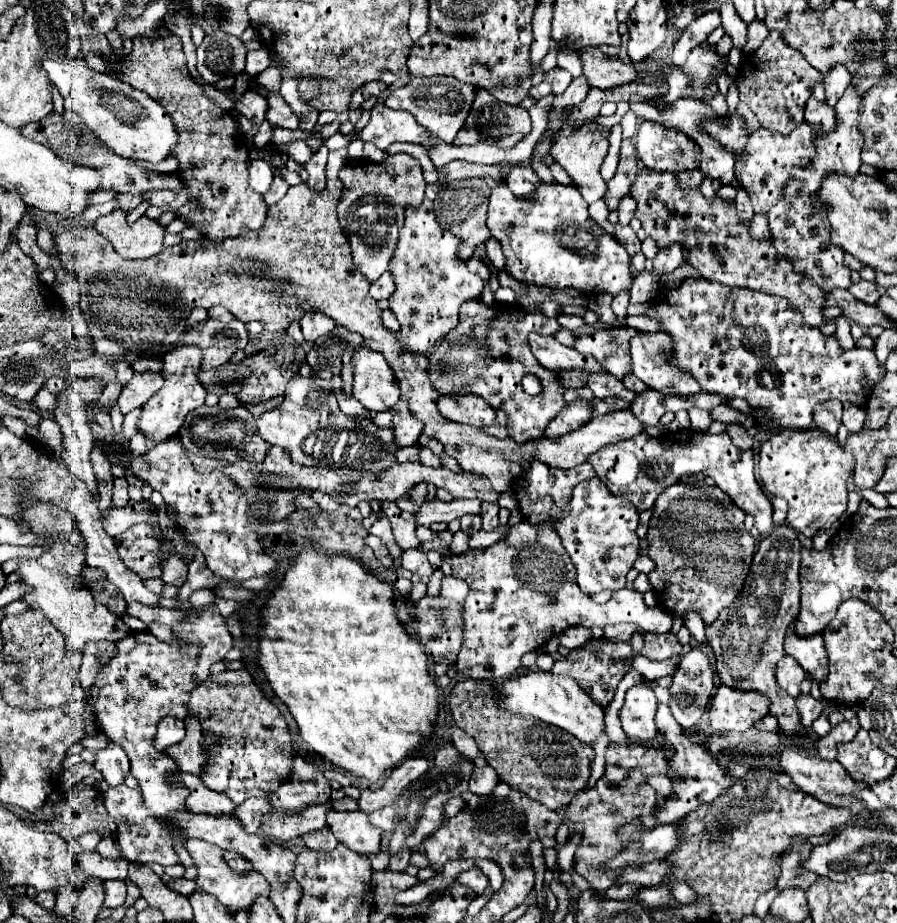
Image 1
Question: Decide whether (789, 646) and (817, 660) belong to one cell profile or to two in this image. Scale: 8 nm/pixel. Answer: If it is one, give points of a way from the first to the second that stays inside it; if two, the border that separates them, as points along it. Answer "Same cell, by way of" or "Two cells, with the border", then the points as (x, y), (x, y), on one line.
Same cell, by way of (805, 650)

